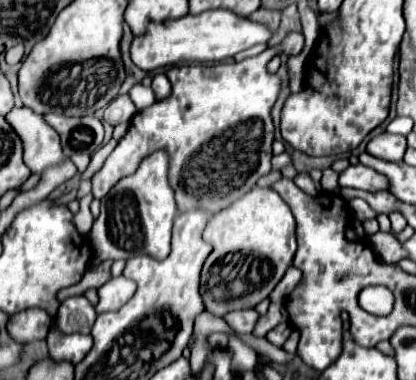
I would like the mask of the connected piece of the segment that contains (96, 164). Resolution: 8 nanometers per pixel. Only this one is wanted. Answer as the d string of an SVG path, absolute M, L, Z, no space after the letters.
M112 138L107 144L105 144L91 156L89 166L87 167L85 172L81 174L81 181L91 179L92 176L101 169L105 160L114 150L117 144L118 142Z

